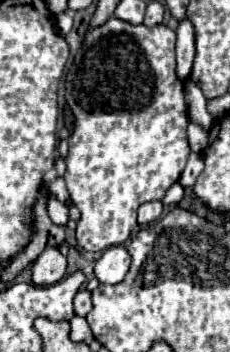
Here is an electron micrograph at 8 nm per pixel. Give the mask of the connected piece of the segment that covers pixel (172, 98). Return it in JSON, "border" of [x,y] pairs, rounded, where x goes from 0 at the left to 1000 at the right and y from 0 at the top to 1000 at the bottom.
{"border":[[[483,45],[457,68],[387,80],[370,114],[326,153],[317,193],[283,227],[283,278],[326,330],[326,369],[300,392],[300,432],[283,449],[283,517],[309,568],[352,597],[335,631],[335,693],[370,716],[439,716],[474,699],[535,693],[596,631],[596,591],[622,574],[700,568],[717,540],[778,511],[813,443],[813,295],[796,227],[770,216],[761,170],[761,85],[717,68],[630,74],[561,68]]]}

